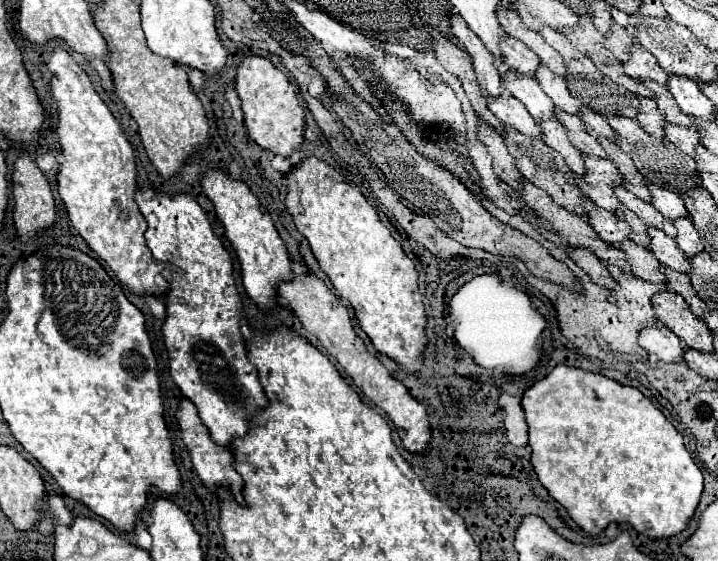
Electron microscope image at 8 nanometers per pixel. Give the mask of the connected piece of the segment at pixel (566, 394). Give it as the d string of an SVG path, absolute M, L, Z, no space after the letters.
M558 363L544 379L538 379L534 381L532 387L528 387L522 395L522 409L526 413L526 423L528 423L528 433L530 433L530 447L532 447L532 465L534 465L534 471L540 479L540 483L548 489L548 493L558 501L562 503L570 517L590 535L596 535L600 533L608 523L616 521L626 521L630 523L638 533L644 533L648 535L650 539L662 539L662 537L672 537L676 533L680 533L690 517L694 515L694 509L700 501L700 495L702 495L702 471L698 469L698 465L694 463L694 459L690 457L690 453L686 451L684 447L684 439L682 435L674 429L674 425L662 415L662 411L658 411L650 399L638 391L636 387L628 387L628 385L622 385L606 375L598 375L598 373L590 373L590 371L584 371L584 369L578 369L578 367L570 367L570 365L564 365L564 363Z

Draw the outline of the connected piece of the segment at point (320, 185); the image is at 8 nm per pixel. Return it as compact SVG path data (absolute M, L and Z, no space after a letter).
M310 155L286 173L288 195L286 209L292 215L296 229L308 239L314 257L318 259L322 271L330 277L338 295L354 309L358 325L370 337L376 351L392 357L408 373L420 369L422 351L426 345L426 315L422 297L418 291L418 273L412 261L404 255L402 245L392 237L390 229L380 221L376 209L366 201L358 187L344 183L342 175L328 163Z

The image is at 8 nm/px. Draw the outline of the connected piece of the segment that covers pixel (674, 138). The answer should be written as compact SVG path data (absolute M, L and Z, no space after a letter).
M666 123L666 139L672 141L676 147L680 147L684 153L696 157L696 147L700 145L700 135L698 131L690 127L678 127L672 123Z

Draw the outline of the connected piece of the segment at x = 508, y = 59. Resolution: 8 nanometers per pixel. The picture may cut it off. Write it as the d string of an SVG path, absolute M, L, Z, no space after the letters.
M510 35L502 37L502 55L504 55L504 63L508 65L508 69L514 69L526 77L534 77L534 73L540 65L538 55L534 55L534 51L526 49L526 45L522 45L522 41L518 41Z

